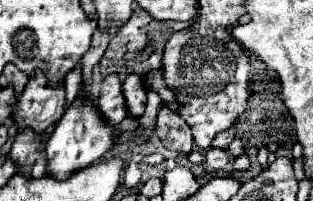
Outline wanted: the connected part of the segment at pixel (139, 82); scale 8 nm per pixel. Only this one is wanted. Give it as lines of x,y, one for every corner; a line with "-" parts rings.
127,73
123,81
123,95
127,97
129,113
135,117
141,117
145,111
145,103
147,103
147,89
143,83
143,75

